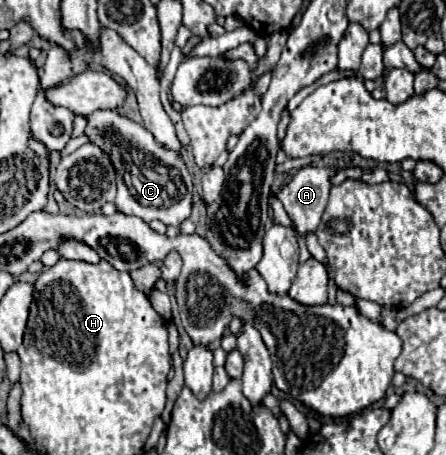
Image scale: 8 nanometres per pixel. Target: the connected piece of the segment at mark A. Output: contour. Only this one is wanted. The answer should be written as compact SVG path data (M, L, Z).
M303 167L277 195L299 235L307 235L317 229L327 207L331 177L337 173L339 169L331 167Z

